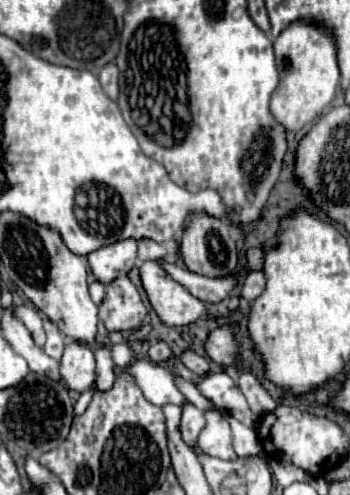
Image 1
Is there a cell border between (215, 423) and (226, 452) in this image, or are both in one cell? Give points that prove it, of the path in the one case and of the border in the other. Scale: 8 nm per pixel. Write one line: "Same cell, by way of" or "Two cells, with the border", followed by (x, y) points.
Same cell, by way of (223, 438)

